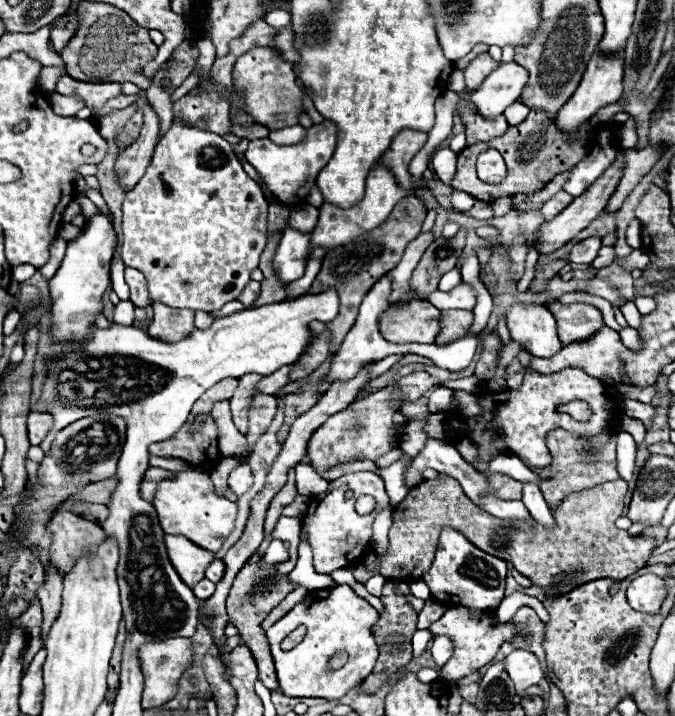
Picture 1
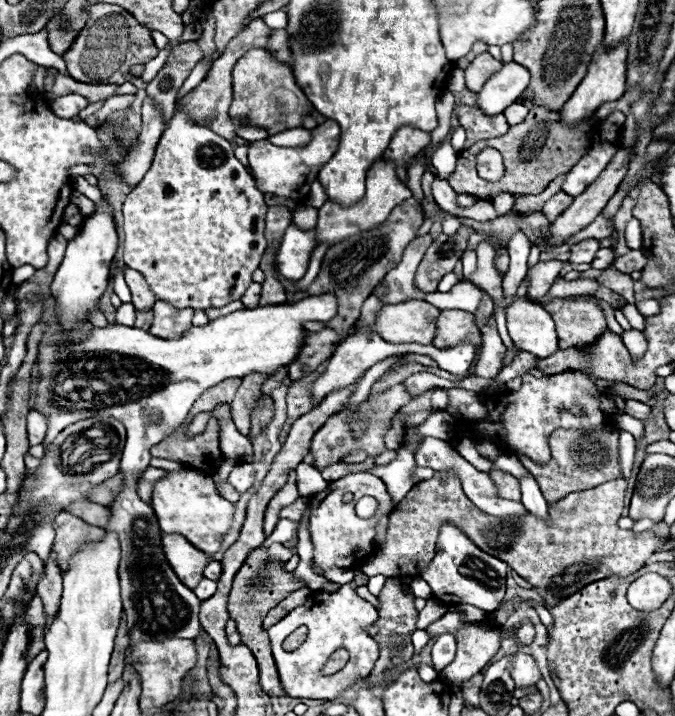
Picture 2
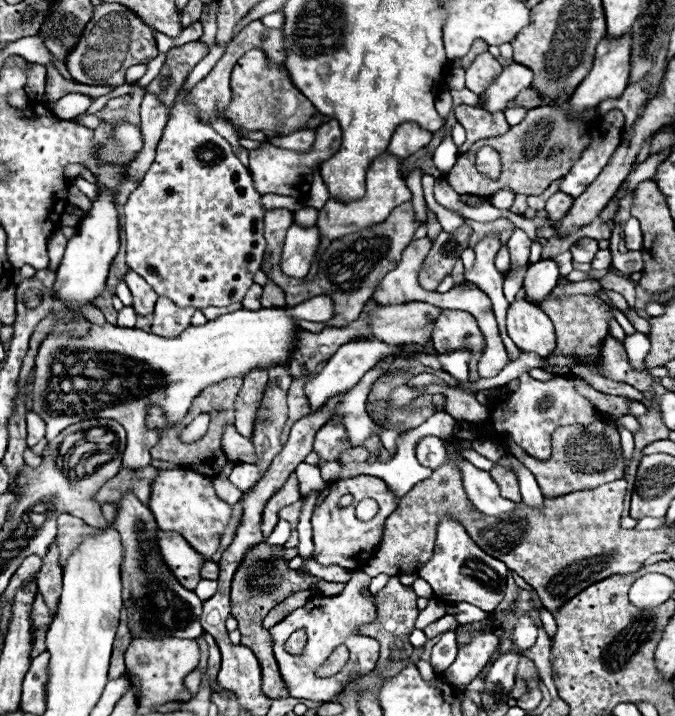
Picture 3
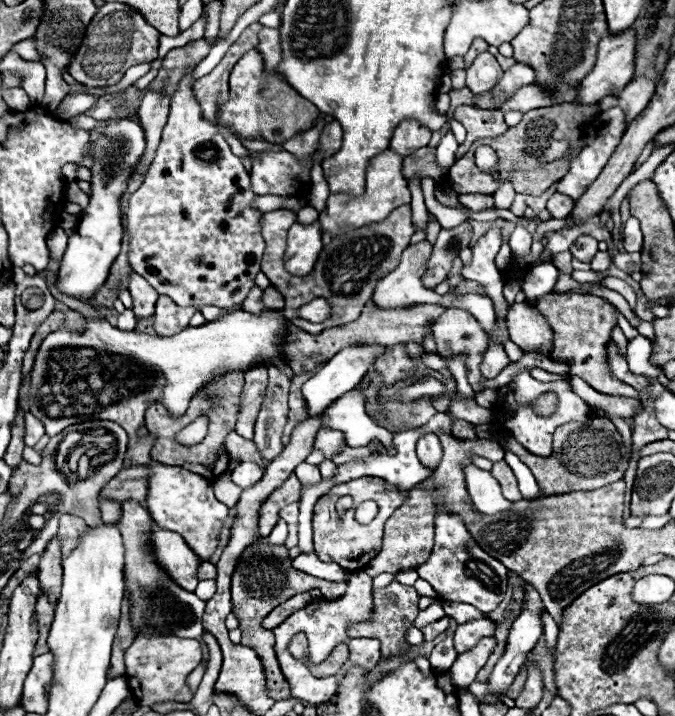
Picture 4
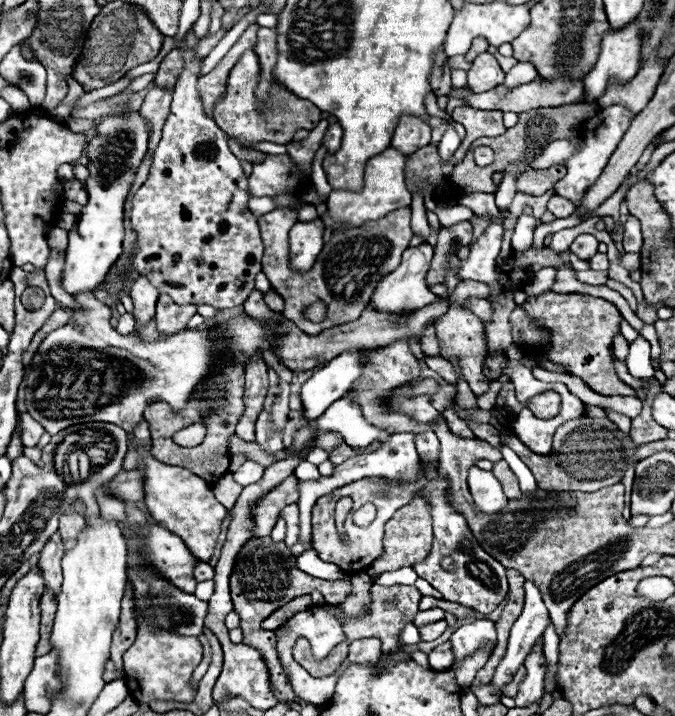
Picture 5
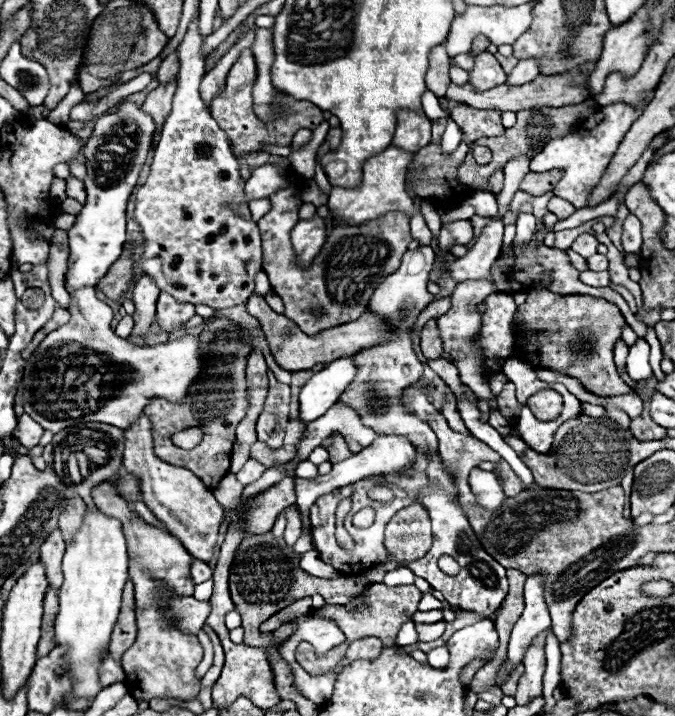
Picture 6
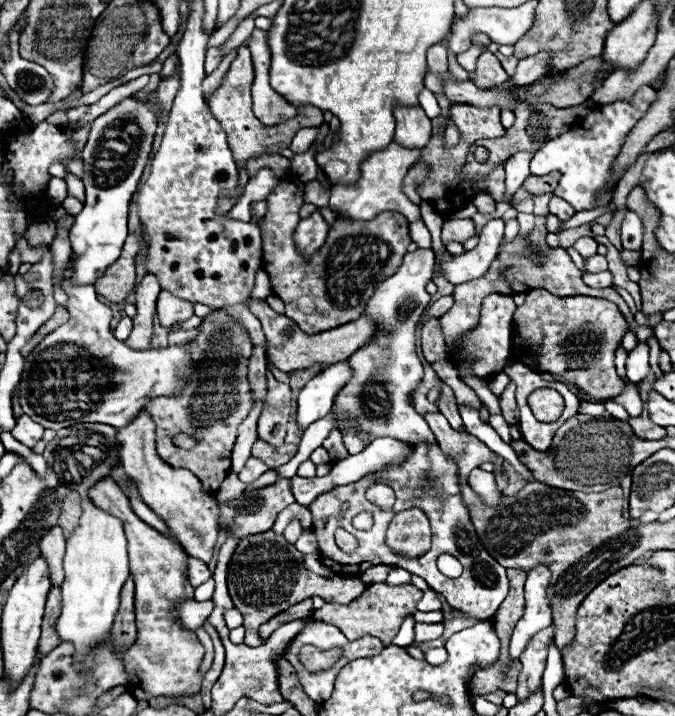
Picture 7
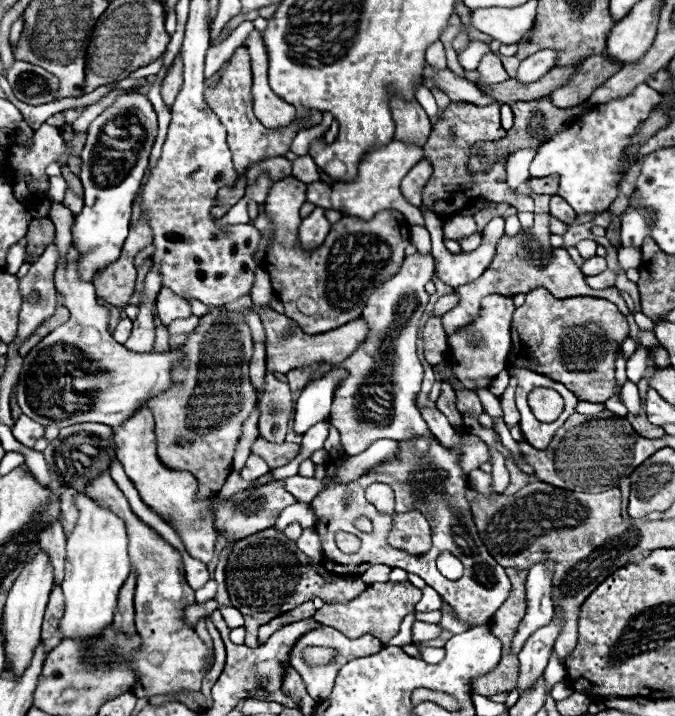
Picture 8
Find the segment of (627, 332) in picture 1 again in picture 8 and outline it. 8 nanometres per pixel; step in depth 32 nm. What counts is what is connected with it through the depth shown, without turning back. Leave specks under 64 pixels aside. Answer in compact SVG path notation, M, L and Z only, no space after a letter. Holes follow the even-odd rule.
M642 348L642 350L634 352L634 356L628 360L628 366L626 366L628 380L638 382L644 376L644 372L646 372L646 356L648 356L648 348Z

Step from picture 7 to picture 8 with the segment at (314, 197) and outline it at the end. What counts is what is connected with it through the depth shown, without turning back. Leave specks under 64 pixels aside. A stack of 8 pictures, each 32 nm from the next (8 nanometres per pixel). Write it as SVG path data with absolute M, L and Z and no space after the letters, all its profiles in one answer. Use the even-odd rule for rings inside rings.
M314 182L308 186L306 190L306 200L312 202L314 206L322 206L322 208L332 208L332 202L330 202L330 192L332 192L332 186L330 184L324 184L324 182Z

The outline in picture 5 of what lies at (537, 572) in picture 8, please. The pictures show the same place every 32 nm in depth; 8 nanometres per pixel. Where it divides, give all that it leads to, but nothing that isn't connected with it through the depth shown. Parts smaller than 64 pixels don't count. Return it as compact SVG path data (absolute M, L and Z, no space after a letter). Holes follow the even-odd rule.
M526 580L524 584L526 590L526 604L524 610L520 614L520 618L514 622L512 630L510 630L510 640L508 640L508 650L504 660L498 664L496 672L494 672L494 682L492 688L502 690L504 684L508 684L510 676L518 670L518 666L524 662L526 654L530 652L532 644L538 640L538 636L544 634L544 630L548 628L548 610L542 602L542 592L540 588L532 582Z

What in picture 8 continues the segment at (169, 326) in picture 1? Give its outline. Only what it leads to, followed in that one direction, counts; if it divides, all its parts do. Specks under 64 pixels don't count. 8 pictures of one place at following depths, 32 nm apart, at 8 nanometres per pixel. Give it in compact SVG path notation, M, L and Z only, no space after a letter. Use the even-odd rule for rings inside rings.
M166 286L160 288L160 292L158 292L158 304L156 306L158 306L158 316L160 316L160 320L164 324L170 324L176 318L188 318L188 316L192 316L190 304L182 296L178 296L172 290L168 290Z

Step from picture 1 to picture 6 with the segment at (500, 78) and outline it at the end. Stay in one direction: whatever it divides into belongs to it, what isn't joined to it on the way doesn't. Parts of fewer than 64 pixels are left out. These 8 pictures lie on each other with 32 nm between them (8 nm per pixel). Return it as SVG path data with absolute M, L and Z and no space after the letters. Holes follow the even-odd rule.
M528 58L528 60L520 60L518 66L512 70L512 74L508 74L508 80L506 84L508 86L520 86L520 84L526 84L526 82L532 82L536 76L540 76L540 64L534 60L534 58Z

